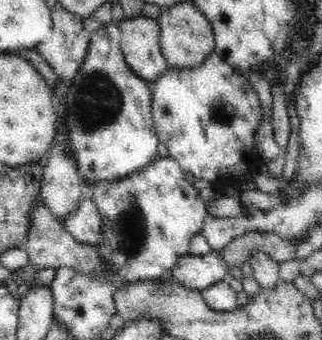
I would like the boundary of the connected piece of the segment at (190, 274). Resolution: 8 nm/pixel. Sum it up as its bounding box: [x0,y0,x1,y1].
[172,252,230,291]

